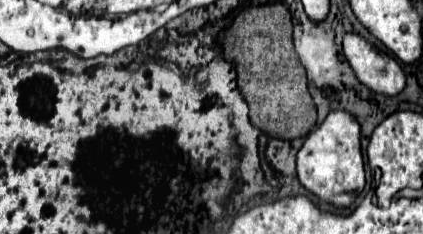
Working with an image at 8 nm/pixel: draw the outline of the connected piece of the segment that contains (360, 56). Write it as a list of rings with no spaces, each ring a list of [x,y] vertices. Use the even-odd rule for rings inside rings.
[[[356,33],[344,35],[344,55],[358,81],[370,91],[394,97],[406,87],[406,73],[400,63],[394,57],[368,45]]]

